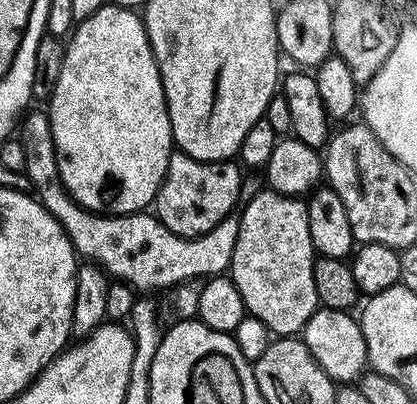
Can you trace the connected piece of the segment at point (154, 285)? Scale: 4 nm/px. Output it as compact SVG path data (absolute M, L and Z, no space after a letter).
M47 112L23 114L18 125L18 140L26 151L24 173L32 184L31 192L66 231L70 243L85 262L104 270L109 278L124 282L132 289L161 289L167 291L183 280L200 277L219 277L232 264L234 243L238 243L239 212L234 211L218 227L210 227L201 237L179 237L170 231L151 212L92 213L72 200L58 175L58 155L50 131Z

